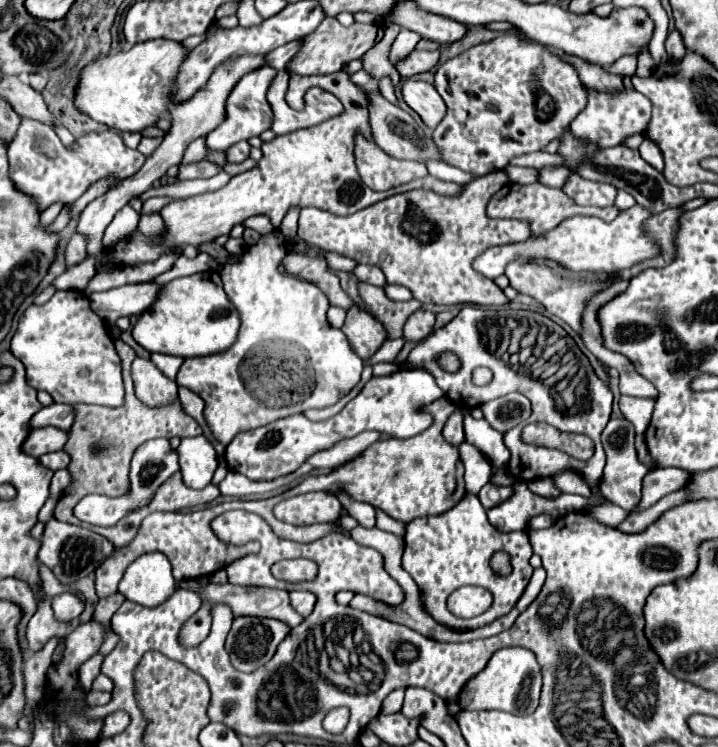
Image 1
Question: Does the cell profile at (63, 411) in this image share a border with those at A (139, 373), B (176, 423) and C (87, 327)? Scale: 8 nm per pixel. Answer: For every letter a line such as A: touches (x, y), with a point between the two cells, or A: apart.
A: apart
B: touches (74, 417)
C: touches (62, 402)

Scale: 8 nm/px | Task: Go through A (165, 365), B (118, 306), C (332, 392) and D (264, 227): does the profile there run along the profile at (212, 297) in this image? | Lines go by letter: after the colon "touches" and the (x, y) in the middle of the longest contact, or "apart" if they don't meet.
A: touches (167, 354)
B: touches (151, 302)
C: touches (238, 318)
D: apart

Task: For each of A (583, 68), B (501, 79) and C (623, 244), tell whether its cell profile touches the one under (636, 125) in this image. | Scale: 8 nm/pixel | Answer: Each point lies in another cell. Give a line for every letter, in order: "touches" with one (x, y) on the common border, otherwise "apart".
A: touches (604, 91)
B: touches (582, 109)
C: apart

